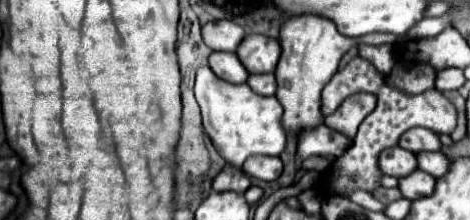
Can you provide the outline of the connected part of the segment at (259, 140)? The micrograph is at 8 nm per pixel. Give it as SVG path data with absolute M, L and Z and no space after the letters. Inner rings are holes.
M210 67L198 69L194 85L196 101L202 109L204 129L216 151L232 165L242 167L250 155L280 155L286 145L286 133L280 125L282 105L276 97L256 95L246 83L232 85L218 79Z

